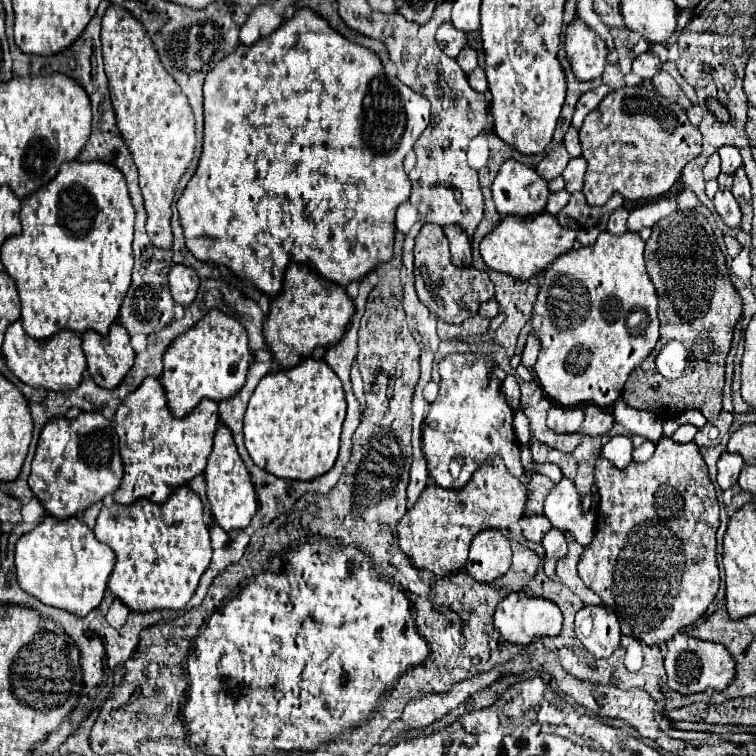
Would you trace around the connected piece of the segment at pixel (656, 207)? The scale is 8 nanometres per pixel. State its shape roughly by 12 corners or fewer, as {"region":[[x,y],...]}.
{"region":[[675,199],[655,203],[631,211],[629,231],[653,227],[659,219],[677,209]]}

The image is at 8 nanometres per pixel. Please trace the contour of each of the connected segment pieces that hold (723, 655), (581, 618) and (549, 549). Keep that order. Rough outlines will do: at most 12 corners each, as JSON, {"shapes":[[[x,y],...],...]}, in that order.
{"shapes":[[[677,633],[667,641],[673,691],[725,689],[735,663],[723,645]],[[603,605],[575,615],[577,639],[597,659],[619,647],[619,619]],[[553,527],[545,547],[545,575],[555,577],[555,561],[567,553],[567,537]]]}

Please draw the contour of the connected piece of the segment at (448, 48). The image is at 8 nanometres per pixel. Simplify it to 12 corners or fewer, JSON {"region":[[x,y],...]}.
{"region":[[451,23],[437,29],[437,43],[445,55],[457,57],[467,35]]}

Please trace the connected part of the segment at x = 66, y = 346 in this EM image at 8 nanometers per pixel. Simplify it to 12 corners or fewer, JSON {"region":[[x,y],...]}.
{"region":[[63,329],[33,339],[5,331],[7,367],[47,391],[77,387],[87,367],[81,337]]}

